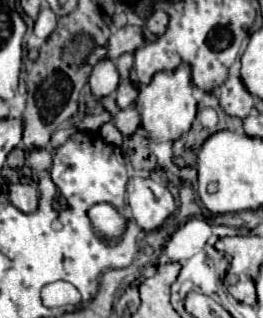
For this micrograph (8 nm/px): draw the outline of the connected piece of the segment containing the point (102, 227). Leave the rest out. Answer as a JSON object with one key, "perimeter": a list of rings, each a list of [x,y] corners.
{"perimeter":[[[99,203],[89,209],[89,219],[99,235],[103,235],[107,241],[117,241],[125,229],[125,215],[121,215],[115,207],[109,203]]]}

